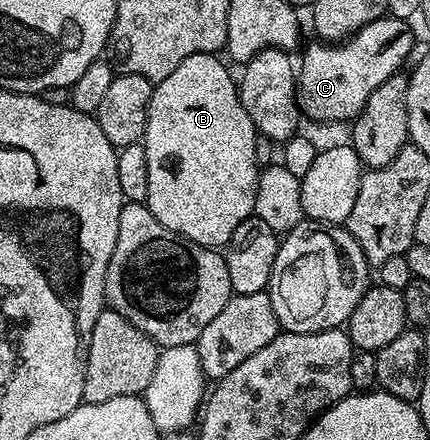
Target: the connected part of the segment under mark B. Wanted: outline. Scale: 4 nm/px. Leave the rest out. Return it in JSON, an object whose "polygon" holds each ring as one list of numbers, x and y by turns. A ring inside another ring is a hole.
{"polygon":[[196,53,183,59,167,79,154,84,143,138,147,151,147,195,143,204,178,237,215,250,228,245,235,227,253,216,259,176,259,134,243,107,238,82,234,74,229,74,230,66,221,59,211,53]]}

